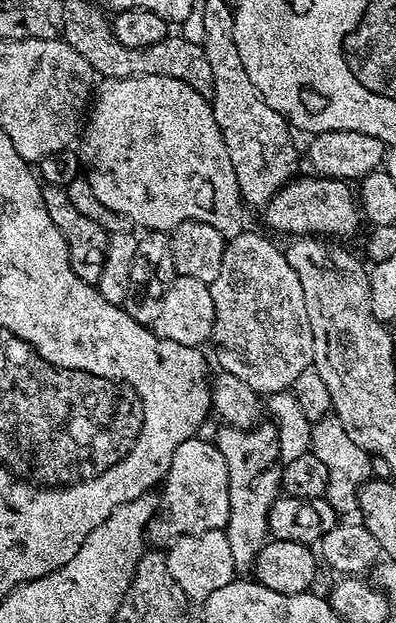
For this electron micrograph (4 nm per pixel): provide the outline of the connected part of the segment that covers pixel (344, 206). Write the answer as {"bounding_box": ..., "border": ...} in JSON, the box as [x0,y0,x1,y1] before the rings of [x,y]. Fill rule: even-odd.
{"bounding_box":[265,176,360,235],"border":[[[299,176],[287,181],[281,191],[265,205],[267,223],[278,233],[294,233],[290,235],[334,235],[330,233],[352,232],[358,221],[360,222],[360,206],[356,200],[355,190],[347,182],[334,181],[331,177],[309,176]]]}

